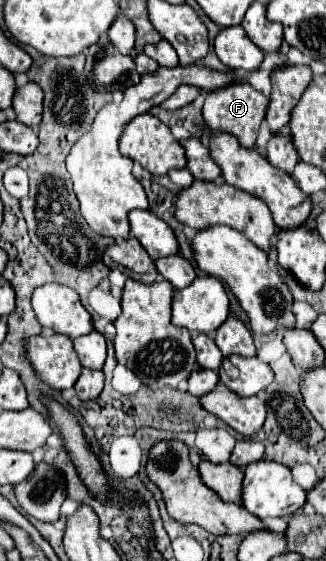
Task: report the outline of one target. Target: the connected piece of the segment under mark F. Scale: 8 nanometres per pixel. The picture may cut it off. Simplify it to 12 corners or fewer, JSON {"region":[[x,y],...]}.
{"region":[[250,83],[208,93],[208,129],[252,149],[268,97]]}

